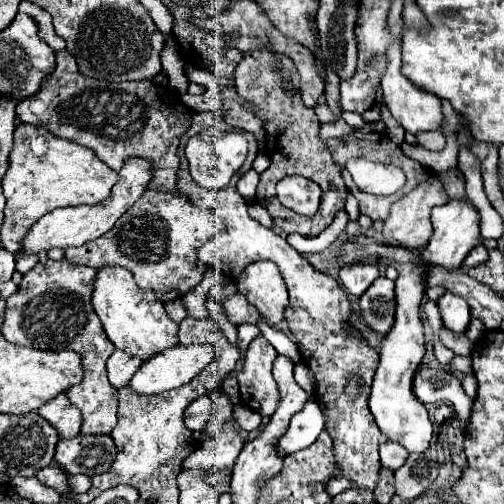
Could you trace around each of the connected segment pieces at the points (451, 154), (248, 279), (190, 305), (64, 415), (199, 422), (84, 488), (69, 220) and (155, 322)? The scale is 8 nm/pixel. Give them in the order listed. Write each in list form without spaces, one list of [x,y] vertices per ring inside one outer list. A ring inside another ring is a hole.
[[[441,100],[441,104],[447,124],[443,130],[446,139],[444,149],[439,152],[432,152],[420,145],[410,145],[407,142],[403,142],[400,146],[406,156],[419,162],[434,173],[457,167],[460,146],[458,142],[459,120],[456,112],[447,100]]]
[[[254,262],[240,274],[238,292],[242,292],[250,304],[254,304],[270,326],[284,320],[288,308],[288,290],[280,270],[274,262]]]
[[[210,268],[210,270],[204,274],[202,282],[200,282],[198,286],[194,286],[192,290],[188,290],[188,292],[182,296],[182,302],[184,302],[184,308],[186,308],[188,316],[194,316],[194,318],[210,318],[210,312],[208,312],[208,308],[206,308],[204,302],[206,302],[208,292],[216,286],[218,276],[220,276],[220,274],[218,274],[214,268]]]
[[[58,394],[50,402],[46,402],[38,414],[48,420],[60,434],[60,438],[74,438],[82,428],[82,414],[70,404],[64,394]]]
[[[200,396],[196,398],[188,408],[186,408],[186,414],[184,414],[184,422],[186,422],[186,428],[188,430],[204,430],[206,424],[208,424],[208,418],[214,414],[214,402],[210,396]]]
[[[70,476],[70,486],[74,486],[72,490],[76,490],[78,494],[84,494],[90,490],[90,476]]]
[[[128,158],[122,166],[122,170],[118,172],[120,178],[114,184],[110,198],[106,198],[100,204],[82,204],[82,206],[70,206],[70,208],[56,208],[52,212],[48,212],[46,216],[42,216],[32,230],[28,232],[28,236],[24,238],[22,250],[26,254],[38,254],[40,250],[50,250],[50,248],[70,248],[70,246],[82,246],[88,240],[96,240],[98,236],[106,234],[114,222],[126,214],[126,210],[130,210],[130,206],[146,192],[146,186],[152,180],[152,162],[148,158]]]
[[[102,266],[94,278],[94,292],[92,292],[92,306],[98,314],[106,336],[110,342],[136,356],[140,360],[148,360],[154,354],[160,354],[166,348],[178,344],[178,324],[172,322],[156,296],[150,290],[142,290],[136,286],[132,274],[126,268],[118,266]]]

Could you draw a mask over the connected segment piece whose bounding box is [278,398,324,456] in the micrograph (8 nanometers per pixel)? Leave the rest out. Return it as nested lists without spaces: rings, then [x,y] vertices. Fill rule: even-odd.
[[[314,398],[306,402],[306,406],[290,418],[290,426],[284,436],[278,440],[278,454],[290,456],[298,450],[308,448],[316,442],[318,434],[324,430],[324,416]]]

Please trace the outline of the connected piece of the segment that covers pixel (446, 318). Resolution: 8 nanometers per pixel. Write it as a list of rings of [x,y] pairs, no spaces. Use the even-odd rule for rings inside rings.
[[[446,292],[438,300],[438,308],[440,308],[440,314],[442,314],[442,322],[450,332],[464,334],[468,330],[472,314],[470,314],[470,306],[466,304],[466,300],[462,296]]]

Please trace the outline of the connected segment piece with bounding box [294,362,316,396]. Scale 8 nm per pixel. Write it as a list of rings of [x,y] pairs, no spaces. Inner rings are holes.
[[[300,362],[296,368],[294,368],[294,378],[296,382],[310,394],[314,396],[314,390],[316,390],[316,382],[314,382],[314,374],[310,374],[308,366],[304,362]]]

